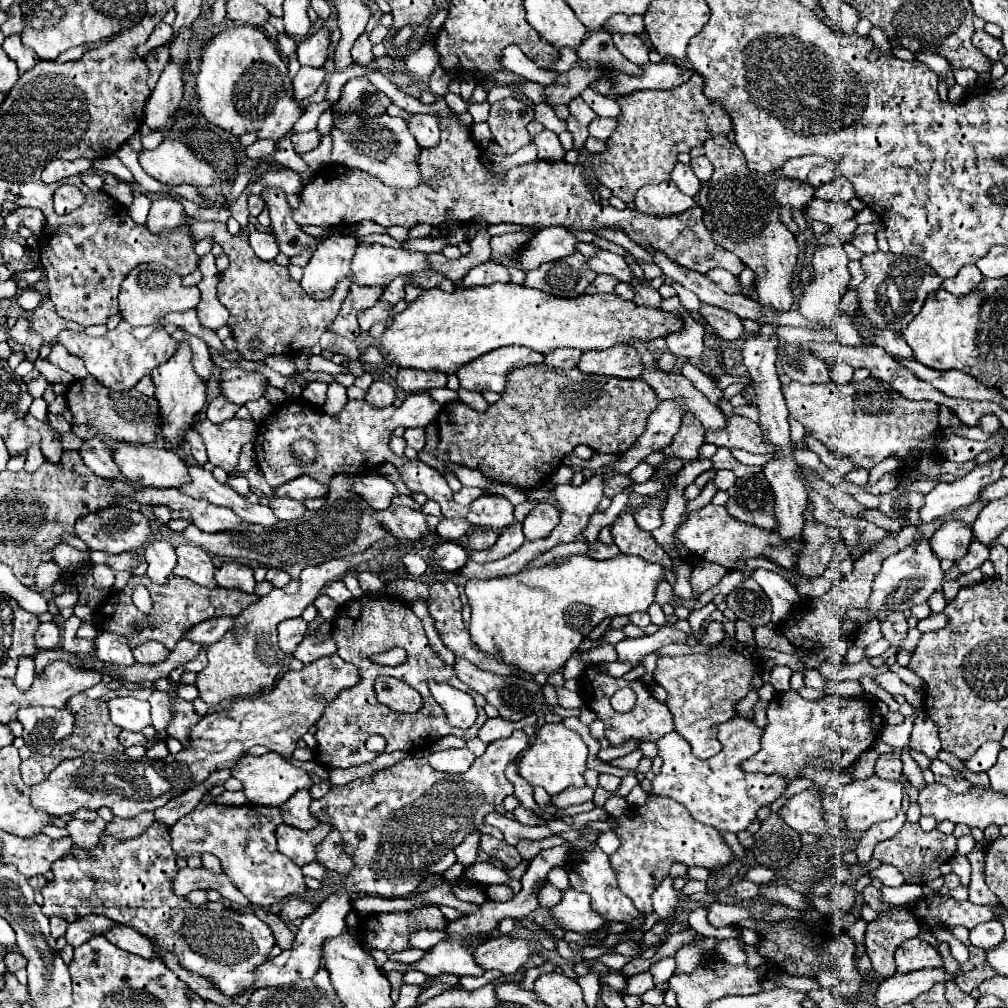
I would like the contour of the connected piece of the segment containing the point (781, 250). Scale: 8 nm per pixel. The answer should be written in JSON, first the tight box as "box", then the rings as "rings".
{"box":[697,135,799,311],"rings":[[[715,135],[707,139],[703,147],[705,157],[715,167],[711,181],[703,183],[697,193],[707,229],[721,247],[735,253],[755,273],[757,303],[773,311],[789,311],[793,305],[789,283],[793,279],[799,245],[795,235],[779,221],[779,205],[775,203],[771,185],[767,185],[761,175],[747,169],[743,153],[731,135]]]}

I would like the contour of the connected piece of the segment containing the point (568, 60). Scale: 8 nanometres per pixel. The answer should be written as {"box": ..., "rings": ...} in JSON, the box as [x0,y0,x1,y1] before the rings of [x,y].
{"box":[549,49,579,71],"rings":[[[563,49],[561,53],[559,53],[559,59],[549,67],[551,71],[567,71],[569,67],[575,67],[575,63],[579,63],[579,59],[577,59],[577,53],[575,51],[571,51],[571,49]]]}

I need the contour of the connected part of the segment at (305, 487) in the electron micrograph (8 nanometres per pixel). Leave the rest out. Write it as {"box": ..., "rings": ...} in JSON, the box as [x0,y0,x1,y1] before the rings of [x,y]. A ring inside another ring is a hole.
{"box":[273,477,329,501],"rings":[[[297,477],[289,483],[283,483],[273,489],[275,497],[287,497],[293,501],[305,501],[311,497],[323,497],[329,487],[323,487],[321,483],[315,483],[311,477]]]}

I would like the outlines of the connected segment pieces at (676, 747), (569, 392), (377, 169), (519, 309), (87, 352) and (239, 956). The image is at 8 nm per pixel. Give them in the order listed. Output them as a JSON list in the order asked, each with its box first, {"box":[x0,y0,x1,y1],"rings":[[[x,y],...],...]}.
[{"box":[651,715,787,833],"rings":[[[735,715],[735,719],[717,725],[717,737],[723,749],[715,757],[709,757],[705,761],[697,759],[691,753],[689,743],[677,731],[663,735],[661,743],[657,743],[663,767],[651,783],[653,791],[661,797],[671,797],[673,801],[687,807],[689,813],[703,825],[731,833],[747,829],[755,821],[757,811],[777,801],[787,789],[787,781],[779,775],[745,773],[741,769],[741,763],[761,749],[761,735],[763,729],[757,727],[753,719]]]},{"box":[435,365,659,491],"rings":[[[531,365],[515,369],[511,375],[507,375],[501,399],[489,405],[487,411],[475,411],[461,401],[443,405],[437,415],[439,447],[435,449],[435,457],[477,469],[497,483],[507,483],[519,487],[521,491],[529,491],[549,483],[555,471],[563,465],[561,459],[567,457],[575,445],[587,445],[595,453],[625,453],[645,431],[647,415],[651,415],[657,405],[659,399],[655,399],[651,387],[641,379],[595,379],[581,373],[579,369],[557,373],[547,365]]]},{"box":[331,113,425,189],"rings":[[[387,113],[367,119],[361,119],[359,115],[339,115],[331,129],[331,141],[331,163],[335,165],[365,171],[383,185],[395,189],[411,189],[425,183],[417,163],[419,145],[401,117],[391,117]]]},{"box":[381,283,685,373],"rings":[[[495,283],[489,287],[455,289],[453,293],[445,293],[441,289],[423,291],[423,295],[417,301],[413,301],[403,313],[395,317],[393,325],[385,329],[381,341],[389,353],[389,361],[393,361],[397,367],[455,373],[461,365],[505,345],[525,345],[543,355],[559,347],[571,347],[579,351],[601,351],[617,343],[633,345],[635,341],[651,341],[657,337],[667,337],[671,333],[679,333],[683,327],[685,323],[681,317],[667,313],[659,307],[643,307],[635,305],[633,301],[623,301],[615,293],[579,295],[575,299],[561,299],[547,295],[539,289],[527,289],[515,283]]]},{"box":[59,321,179,391],"rings":[[[121,321],[113,331],[105,333],[103,337],[89,337],[85,333],[77,333],[77,331],[65,329],[65,331],[59,333],[59,343],[63,343],[71,355],[81,357],[85,361],[87,371],[101,385],[105,385],[109,389],[115,389],[115,391],[133,389],[157,365],[161,365],[167,359],[171,359],[171,355],[175,355],[177,347],[179,347],[179,343],[165,329],[153,331],[145,341],[137,341],[131,335],[131,325],[127,321]]]},{"box":[41,823,275,997],"rings":[[[153,823],[139,839],[127,839],[125,843],[101,835],[95,857],[87,851],[73,851],[71,859],[59,859],[51,867],[55,879],[41,889],[41,909],[47,917],[61,917],[71,923],[91,913],[107,915],[115,923],[143,933],[155,947],[175,951],[181,967],[215,977],[217,987],[227,997],[241,995],[255,985],[255,969],[267,961],[275,945],[271,929],[253,913],[227,909],[219,901],[193,907],[185,897],[171,895],[177,865],[167,827]]]}]

